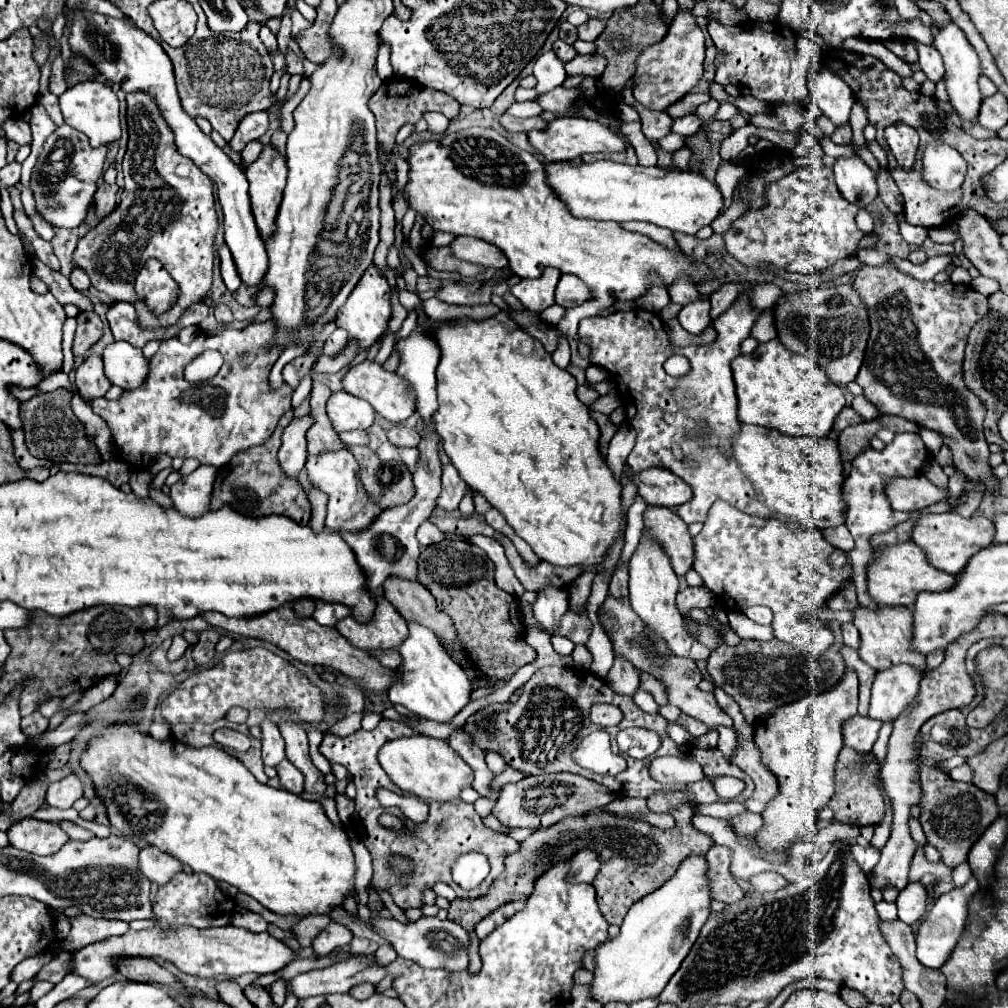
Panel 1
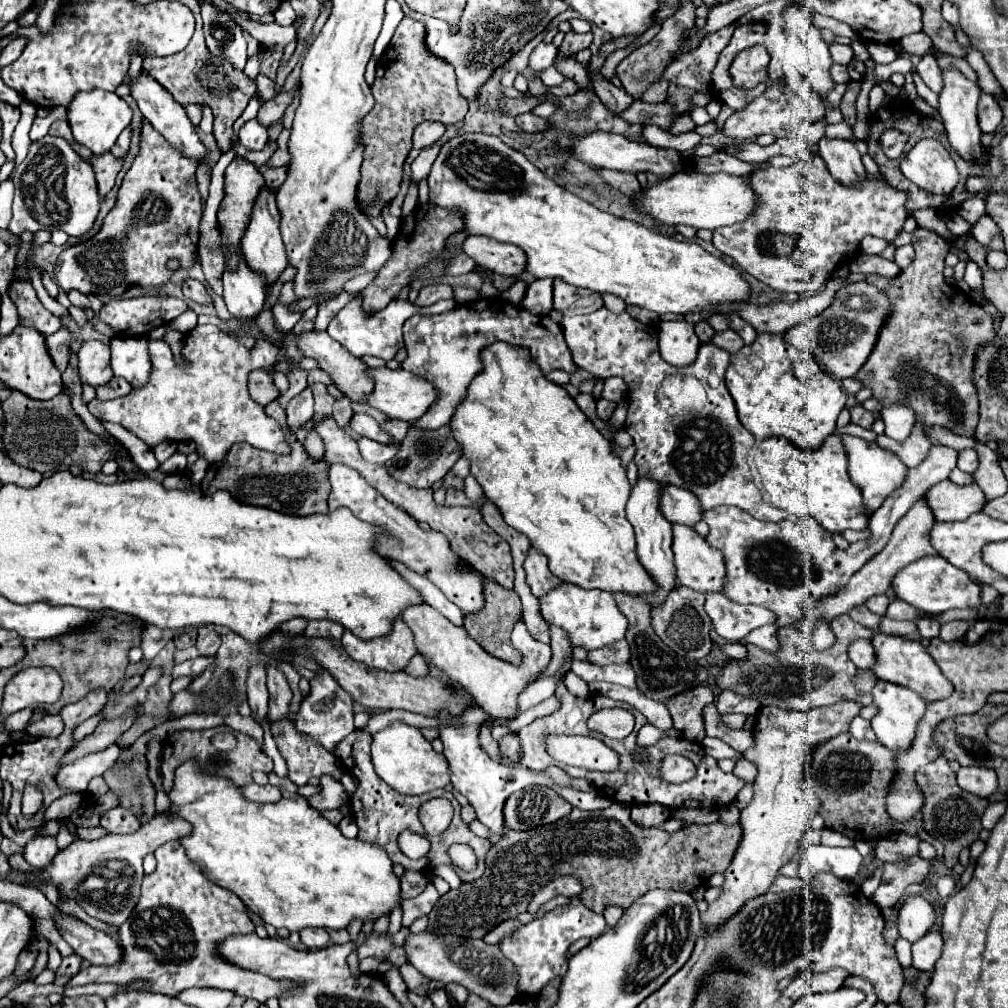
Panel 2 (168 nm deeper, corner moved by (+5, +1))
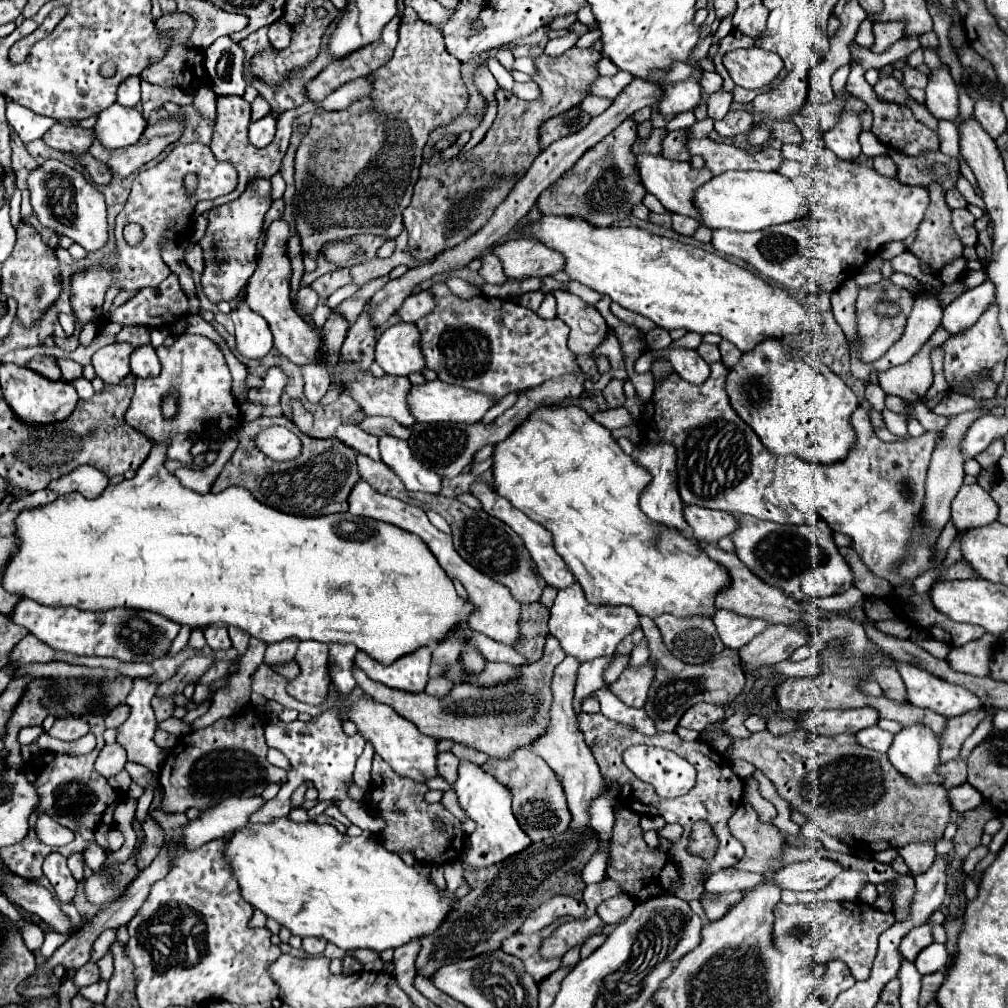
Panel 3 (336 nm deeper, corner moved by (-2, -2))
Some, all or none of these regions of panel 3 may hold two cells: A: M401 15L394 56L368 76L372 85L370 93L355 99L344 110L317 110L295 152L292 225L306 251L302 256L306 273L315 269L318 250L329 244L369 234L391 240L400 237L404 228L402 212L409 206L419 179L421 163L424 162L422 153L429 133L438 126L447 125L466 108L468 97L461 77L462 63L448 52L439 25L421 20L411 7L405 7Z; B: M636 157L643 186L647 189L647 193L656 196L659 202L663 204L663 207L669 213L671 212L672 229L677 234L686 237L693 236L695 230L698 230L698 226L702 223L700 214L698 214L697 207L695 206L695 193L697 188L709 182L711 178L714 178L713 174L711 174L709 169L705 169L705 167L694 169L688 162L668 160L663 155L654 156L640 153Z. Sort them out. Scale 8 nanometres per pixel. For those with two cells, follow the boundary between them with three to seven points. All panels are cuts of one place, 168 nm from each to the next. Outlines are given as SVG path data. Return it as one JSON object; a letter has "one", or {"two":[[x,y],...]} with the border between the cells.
{"A":"one","B":{"two":[[671,213],[693,217],[700,223]]}}

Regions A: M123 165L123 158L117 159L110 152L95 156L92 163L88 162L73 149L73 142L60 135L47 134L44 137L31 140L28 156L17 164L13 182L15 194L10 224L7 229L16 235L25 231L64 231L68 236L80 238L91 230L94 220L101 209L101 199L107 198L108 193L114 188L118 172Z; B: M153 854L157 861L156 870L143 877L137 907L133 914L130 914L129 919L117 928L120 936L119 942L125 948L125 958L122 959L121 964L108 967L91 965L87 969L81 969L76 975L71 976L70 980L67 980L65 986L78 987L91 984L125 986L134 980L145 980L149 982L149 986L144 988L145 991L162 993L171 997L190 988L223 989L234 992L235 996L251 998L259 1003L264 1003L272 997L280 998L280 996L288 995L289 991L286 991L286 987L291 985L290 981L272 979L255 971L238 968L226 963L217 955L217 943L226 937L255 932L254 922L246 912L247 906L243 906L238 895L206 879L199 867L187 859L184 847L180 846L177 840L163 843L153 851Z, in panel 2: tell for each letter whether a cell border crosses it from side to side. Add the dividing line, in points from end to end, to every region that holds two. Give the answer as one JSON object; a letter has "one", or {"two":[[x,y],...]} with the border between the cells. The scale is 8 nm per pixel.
{"A":{"two":[[91,163],[97,193],[101,198]]},"B":"one"}

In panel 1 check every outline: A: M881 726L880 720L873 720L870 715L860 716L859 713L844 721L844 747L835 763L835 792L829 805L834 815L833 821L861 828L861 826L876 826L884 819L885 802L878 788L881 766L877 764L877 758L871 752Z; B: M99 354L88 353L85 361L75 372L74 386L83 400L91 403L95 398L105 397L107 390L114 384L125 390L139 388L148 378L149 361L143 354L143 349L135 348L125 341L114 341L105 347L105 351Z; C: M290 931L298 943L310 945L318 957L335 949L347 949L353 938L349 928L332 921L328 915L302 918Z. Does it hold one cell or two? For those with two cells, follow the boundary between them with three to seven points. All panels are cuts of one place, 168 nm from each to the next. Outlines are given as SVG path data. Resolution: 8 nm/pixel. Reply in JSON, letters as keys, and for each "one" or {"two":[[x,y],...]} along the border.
{"A":{"two":[[844,746],[847,745],[861,754],[870,751]]},"B":{"two":[[102,356],[103,371],[111,385]]},"C":{"two":[[332,921],[314,936],[310,944]]}}

